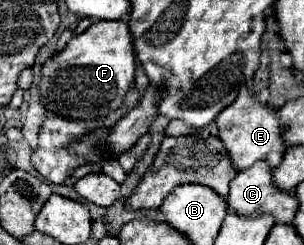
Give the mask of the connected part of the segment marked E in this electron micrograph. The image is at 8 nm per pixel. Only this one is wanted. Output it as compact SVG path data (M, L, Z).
M247 87L239 91L239 97L235 103L231 103L221 115L215 119L219 125L219 139L225 143L229 157L233 159L233 165L237 169L247 169L255 161L267 161L271 167L277 167L285 153L283 143L283 125L277 117L277 109L273 109L267 103L261 103L257 95L253 95Z

